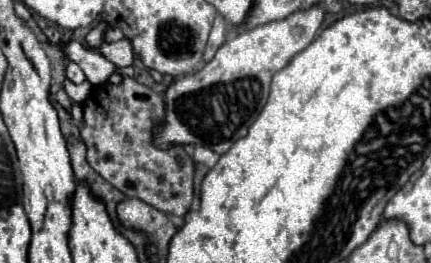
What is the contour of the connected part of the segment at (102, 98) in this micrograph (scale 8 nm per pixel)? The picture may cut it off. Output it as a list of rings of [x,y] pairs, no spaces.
[[[122,77],[122,83],[102,83],[92,87],[90,97],[82,103],[84,119],[80,137],[88,147],[88,163],[90,167],[100,173],[110,185],[122,191],[126,197],[136,197],[154,209],[166,215],[184,217],[190,211],[190,203],[194,197],[194,161],[186,153],[184,147],[172,147],[168,151],[156,149],[152,145],[152,125],[164,115],[164,99],[154,89],[138,83],[134,77]]]

